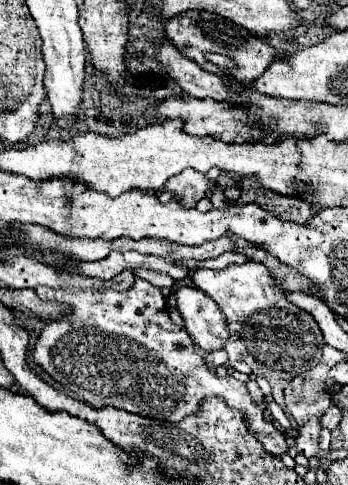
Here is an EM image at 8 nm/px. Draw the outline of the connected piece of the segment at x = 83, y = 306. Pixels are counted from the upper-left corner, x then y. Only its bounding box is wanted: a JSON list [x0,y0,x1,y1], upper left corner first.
[31,278,289,456]

